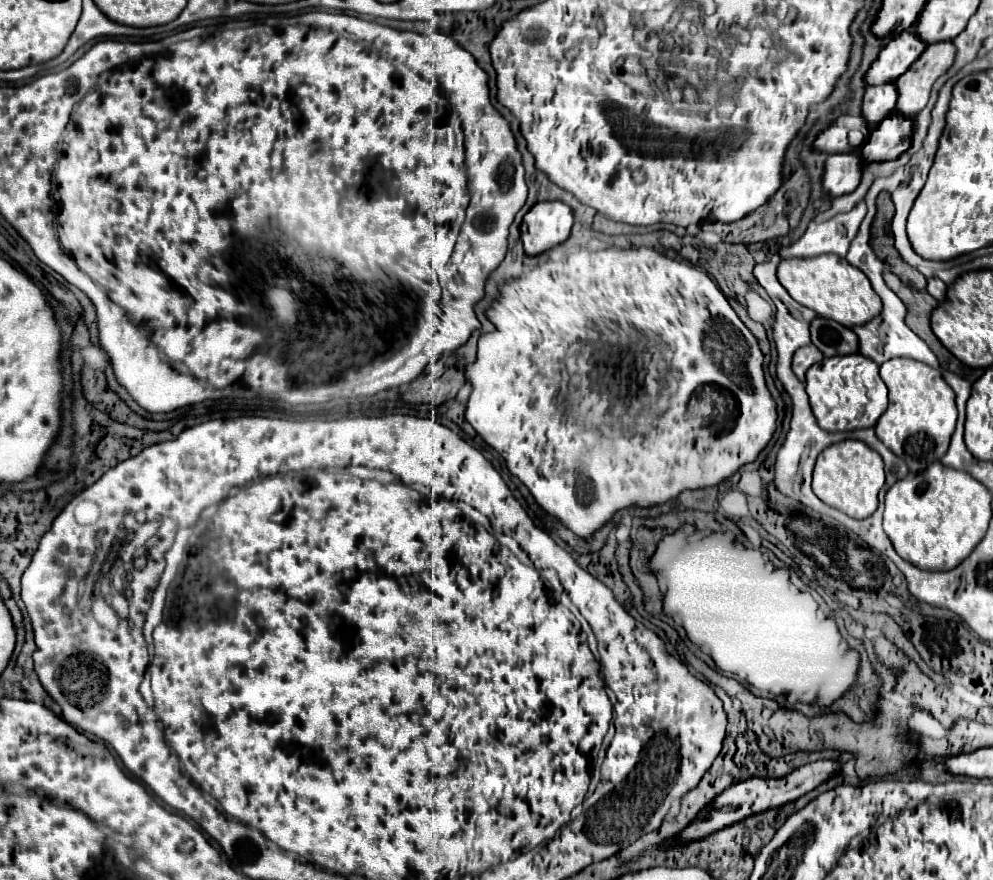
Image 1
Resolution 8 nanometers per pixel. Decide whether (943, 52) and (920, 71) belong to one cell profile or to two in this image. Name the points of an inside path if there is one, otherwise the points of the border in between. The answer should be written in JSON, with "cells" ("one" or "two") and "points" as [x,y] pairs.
{"cells":"one","points":[[922,71]]}

